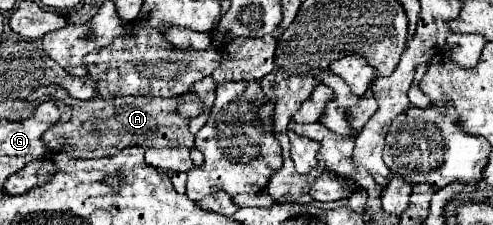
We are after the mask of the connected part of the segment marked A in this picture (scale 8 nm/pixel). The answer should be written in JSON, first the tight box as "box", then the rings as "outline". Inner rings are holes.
{"box":[44,89,194,157],"outline":[[[62,89],[62,101],[66,105],[70,105],[72,109],[72,119],[68,123],[56,125],[52,129],[48,129],[44,133],[44,141],[46,145],[54,151],[54,153],[66,153],[70,157],[104,157],[104,155],[114,155],[126,147],[192,147],[194,145],[194,135],[188,131],[188,121],[178,117],[178,113],[174,113],[174,107],[178,103],[176,97],[172,99],[162,99],[162,97],[112,97],[112,99],[74,99],[66,93],[66,89]]]}

